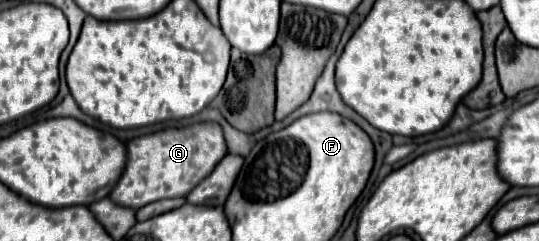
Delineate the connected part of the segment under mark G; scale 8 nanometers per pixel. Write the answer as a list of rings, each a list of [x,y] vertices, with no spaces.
[[[214,122],[188,128],[168,128],[126,142],[126,166],[108,198],[126,208],[142,208],[162,198],[186,196],[226,156],[222,128]]]

